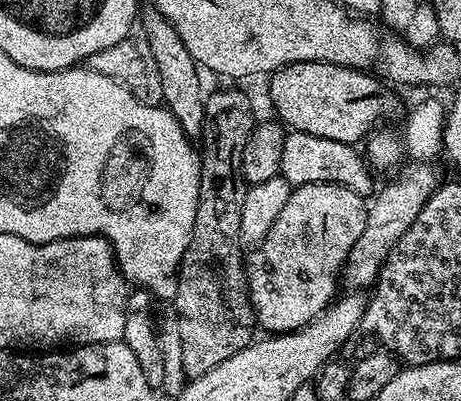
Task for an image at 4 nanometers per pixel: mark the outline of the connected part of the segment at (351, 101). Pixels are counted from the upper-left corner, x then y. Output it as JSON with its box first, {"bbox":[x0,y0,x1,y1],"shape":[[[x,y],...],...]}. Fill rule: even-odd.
{"bbox":[270,60,399,145],"shape":[[[320,60],[290,64],[276,70],[270,80],[271,104],[280,116],[276,117],[290,131],[333,138],[333,142],[358,145],[399,108],[398,98],[391,92],[383,92],[384,81],[378,75],[340,64]]]}

